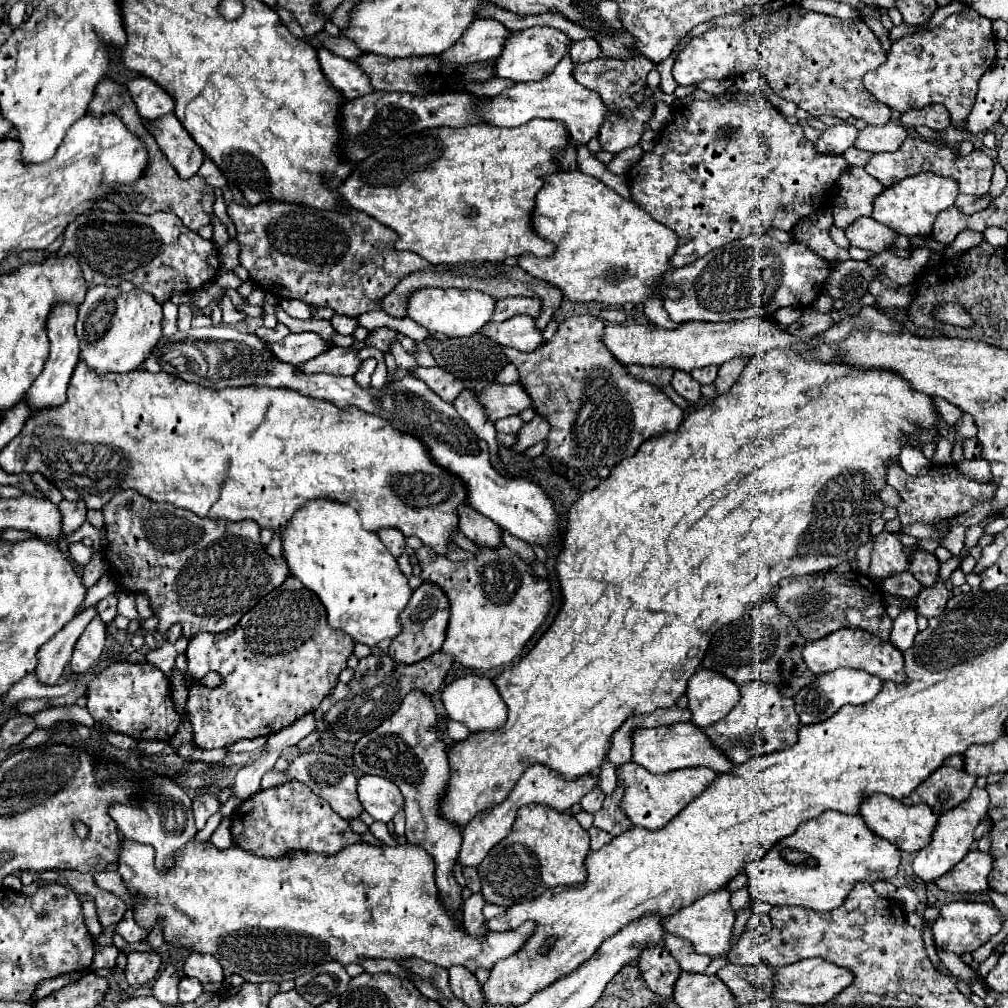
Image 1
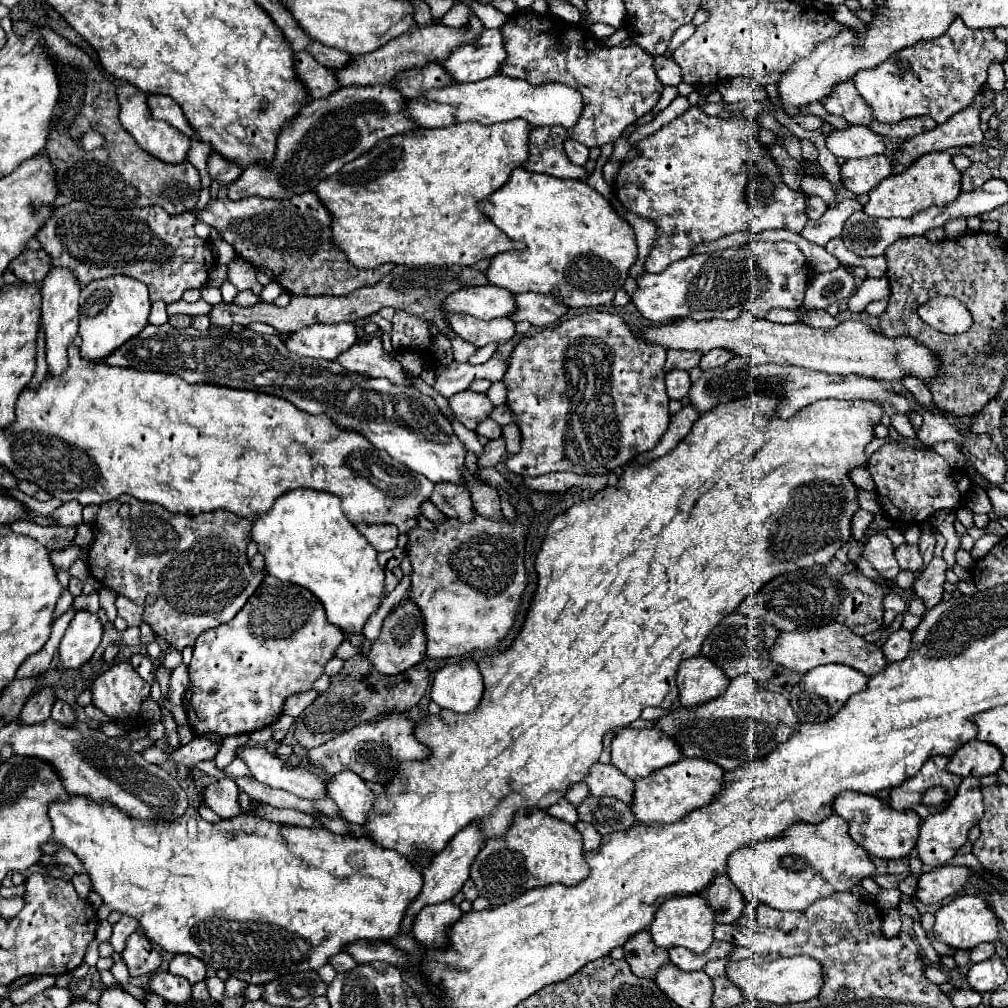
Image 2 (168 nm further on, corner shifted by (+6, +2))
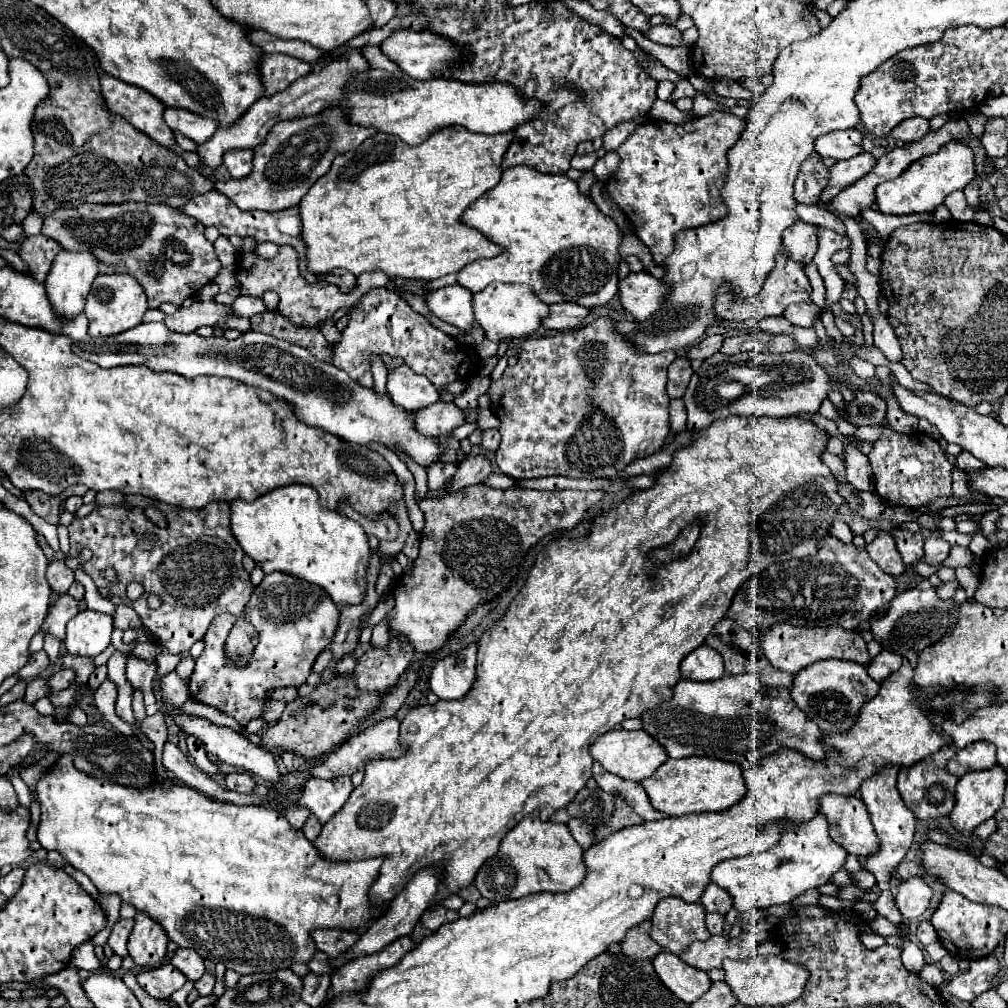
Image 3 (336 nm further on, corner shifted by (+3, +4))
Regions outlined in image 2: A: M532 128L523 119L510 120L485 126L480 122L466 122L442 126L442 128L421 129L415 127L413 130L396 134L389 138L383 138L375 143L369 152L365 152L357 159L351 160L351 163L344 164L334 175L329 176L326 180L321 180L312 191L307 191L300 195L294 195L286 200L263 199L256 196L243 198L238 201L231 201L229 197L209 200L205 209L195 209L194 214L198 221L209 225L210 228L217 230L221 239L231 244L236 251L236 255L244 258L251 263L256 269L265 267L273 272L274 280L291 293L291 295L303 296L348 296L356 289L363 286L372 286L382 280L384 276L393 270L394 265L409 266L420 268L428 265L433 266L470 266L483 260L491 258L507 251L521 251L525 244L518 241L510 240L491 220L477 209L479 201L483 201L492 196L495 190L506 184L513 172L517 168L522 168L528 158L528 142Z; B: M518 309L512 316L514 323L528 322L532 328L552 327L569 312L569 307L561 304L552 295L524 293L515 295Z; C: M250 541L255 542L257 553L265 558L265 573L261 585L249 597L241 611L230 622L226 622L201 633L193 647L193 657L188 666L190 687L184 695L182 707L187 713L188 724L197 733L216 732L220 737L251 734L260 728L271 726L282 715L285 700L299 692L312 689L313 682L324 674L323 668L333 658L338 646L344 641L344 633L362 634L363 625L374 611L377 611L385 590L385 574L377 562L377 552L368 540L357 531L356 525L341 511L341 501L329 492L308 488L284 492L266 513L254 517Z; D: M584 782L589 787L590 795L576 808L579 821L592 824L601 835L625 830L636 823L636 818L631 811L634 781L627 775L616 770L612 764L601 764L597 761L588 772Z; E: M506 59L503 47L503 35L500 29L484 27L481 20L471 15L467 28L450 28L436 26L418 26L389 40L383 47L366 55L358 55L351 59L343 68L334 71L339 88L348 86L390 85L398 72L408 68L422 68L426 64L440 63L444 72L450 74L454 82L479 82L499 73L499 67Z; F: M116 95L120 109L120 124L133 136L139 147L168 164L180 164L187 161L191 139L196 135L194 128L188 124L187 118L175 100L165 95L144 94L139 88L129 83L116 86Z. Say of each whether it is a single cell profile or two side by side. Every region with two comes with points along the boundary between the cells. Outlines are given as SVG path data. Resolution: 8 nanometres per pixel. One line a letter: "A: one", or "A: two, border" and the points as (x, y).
A: two, border (314, 190), (331, 218), (331, 242), (352, 265), (358, 269), (383, 263), (393, 265)
B: one
C: two, border (266, 575), (269, 574), (308, 589), (323, 606), (325, 616), (343, 633)
D: two, border (589, 795), (617, 797), (630, 807)
E: two, border (484, 27), (476, 38), (456, 47), (440, 63)
F: two, border (148, 95), (146, 104), (150, 113), (157, 119), (163, 119), (190, 139)

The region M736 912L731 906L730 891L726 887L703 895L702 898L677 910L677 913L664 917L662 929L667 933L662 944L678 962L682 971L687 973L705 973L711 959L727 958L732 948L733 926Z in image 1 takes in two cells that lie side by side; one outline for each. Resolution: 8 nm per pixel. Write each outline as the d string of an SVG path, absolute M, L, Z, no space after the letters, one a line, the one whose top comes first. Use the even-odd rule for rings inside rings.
M723 887L694 900L689 906L677 910L677 913L664 917L662 929L667 934L676 934L680 938L685 938L698 954L710 956L711 959L727 958L732 948L735 914L731 906L730 891Z
M667 934L663 937L662 944L678 962L682 971L687 973L705 973L705 969L711 963L710 956L698 954L685 938L680 938L676 934Z

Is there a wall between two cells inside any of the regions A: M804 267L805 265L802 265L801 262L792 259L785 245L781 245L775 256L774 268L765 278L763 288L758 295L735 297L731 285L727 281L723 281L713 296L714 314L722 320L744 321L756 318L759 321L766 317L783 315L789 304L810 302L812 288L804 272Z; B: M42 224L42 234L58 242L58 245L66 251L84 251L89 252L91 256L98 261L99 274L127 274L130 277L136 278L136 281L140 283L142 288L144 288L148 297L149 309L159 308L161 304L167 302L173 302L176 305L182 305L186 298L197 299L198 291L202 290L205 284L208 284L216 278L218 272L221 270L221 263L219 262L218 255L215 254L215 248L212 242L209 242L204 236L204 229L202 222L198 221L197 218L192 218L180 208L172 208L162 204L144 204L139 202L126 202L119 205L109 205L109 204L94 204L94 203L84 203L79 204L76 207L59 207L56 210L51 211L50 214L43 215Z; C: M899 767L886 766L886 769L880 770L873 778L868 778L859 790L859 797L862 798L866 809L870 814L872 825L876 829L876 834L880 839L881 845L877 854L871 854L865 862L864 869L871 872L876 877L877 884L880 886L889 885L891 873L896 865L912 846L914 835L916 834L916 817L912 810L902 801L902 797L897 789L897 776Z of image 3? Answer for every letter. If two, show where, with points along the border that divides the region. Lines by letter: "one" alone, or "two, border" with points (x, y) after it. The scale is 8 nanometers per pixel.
A: one
B: one
C: one

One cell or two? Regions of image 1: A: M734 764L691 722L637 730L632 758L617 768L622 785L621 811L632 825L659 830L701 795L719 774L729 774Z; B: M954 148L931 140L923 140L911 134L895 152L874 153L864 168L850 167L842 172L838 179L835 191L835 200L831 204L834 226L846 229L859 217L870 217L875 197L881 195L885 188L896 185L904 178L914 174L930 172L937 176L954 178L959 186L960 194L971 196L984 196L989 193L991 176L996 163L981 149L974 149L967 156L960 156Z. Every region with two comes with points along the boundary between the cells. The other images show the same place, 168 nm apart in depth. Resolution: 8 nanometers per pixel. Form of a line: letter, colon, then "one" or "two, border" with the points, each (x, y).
A: two, border (631, 761), (653, 773), (705, 766), (717, 775)
B: two, border (863, 169), (874, 177), (885, 187)

